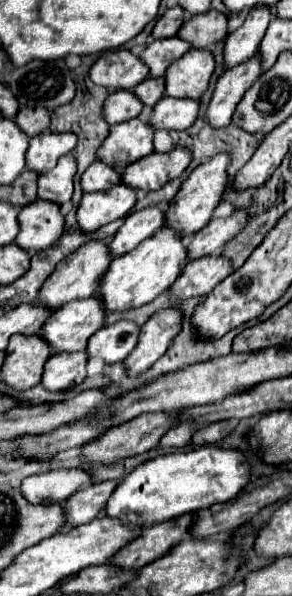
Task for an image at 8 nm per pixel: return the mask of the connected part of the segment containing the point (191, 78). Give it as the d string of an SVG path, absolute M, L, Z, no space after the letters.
M192 47L166 71L166 95L200 99L208 89L214 67L212 51Z

